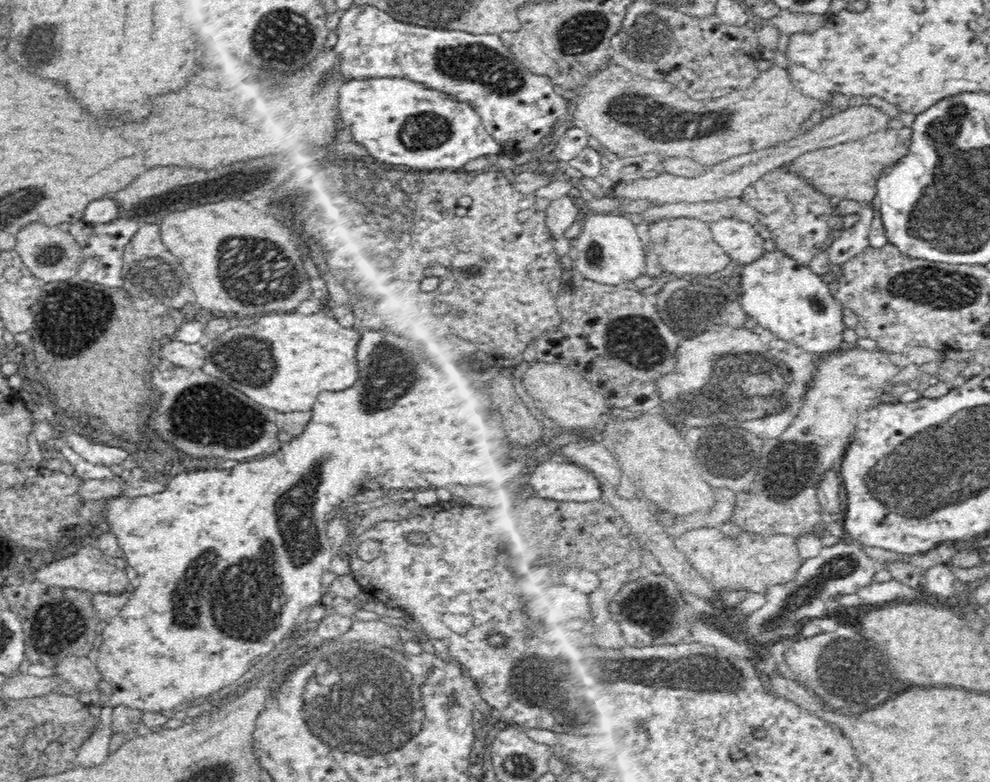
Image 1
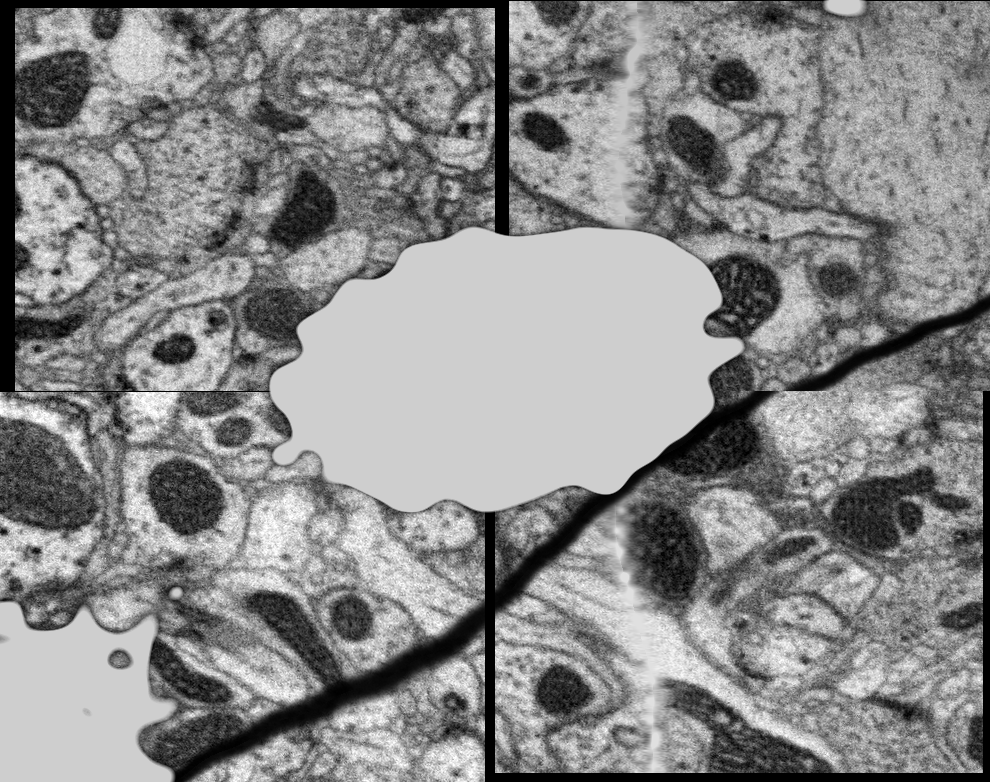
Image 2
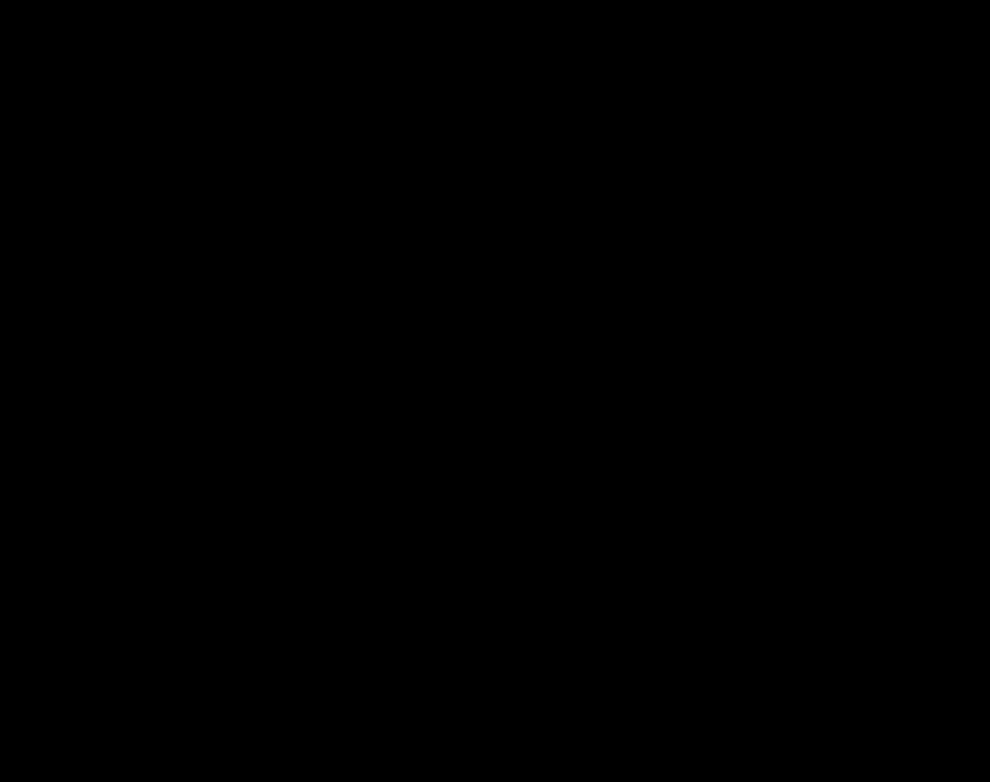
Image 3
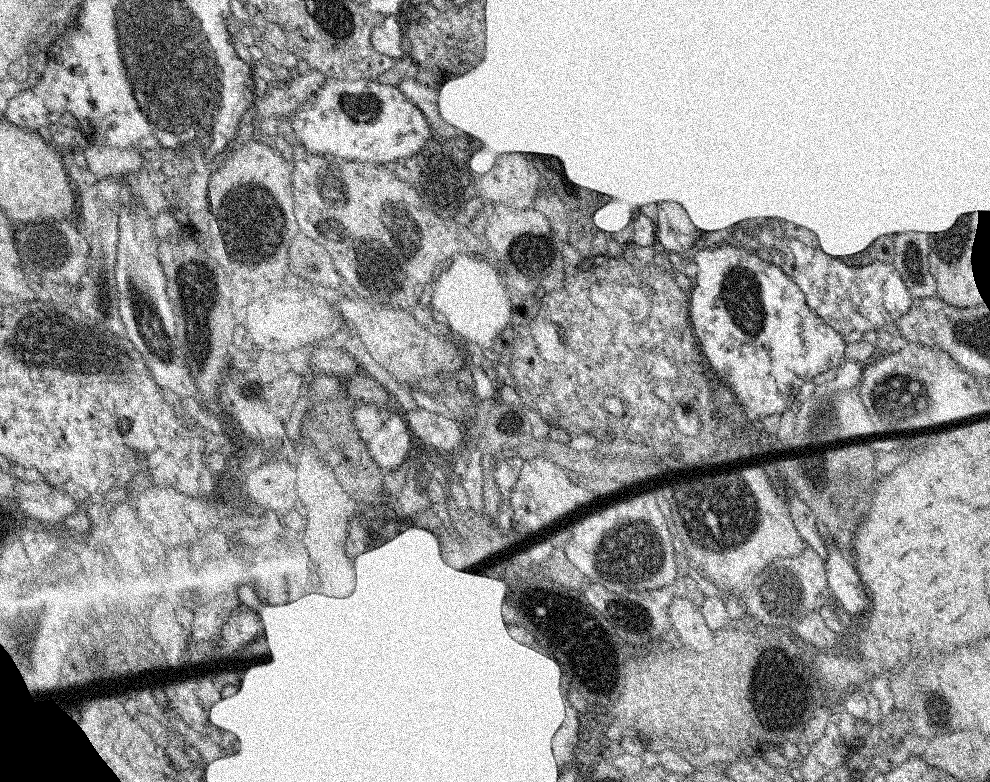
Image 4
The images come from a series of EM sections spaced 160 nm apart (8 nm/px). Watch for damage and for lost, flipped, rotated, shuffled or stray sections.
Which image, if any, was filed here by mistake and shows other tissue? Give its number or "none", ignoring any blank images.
none

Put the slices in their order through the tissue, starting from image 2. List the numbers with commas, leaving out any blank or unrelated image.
2, 4, 1

